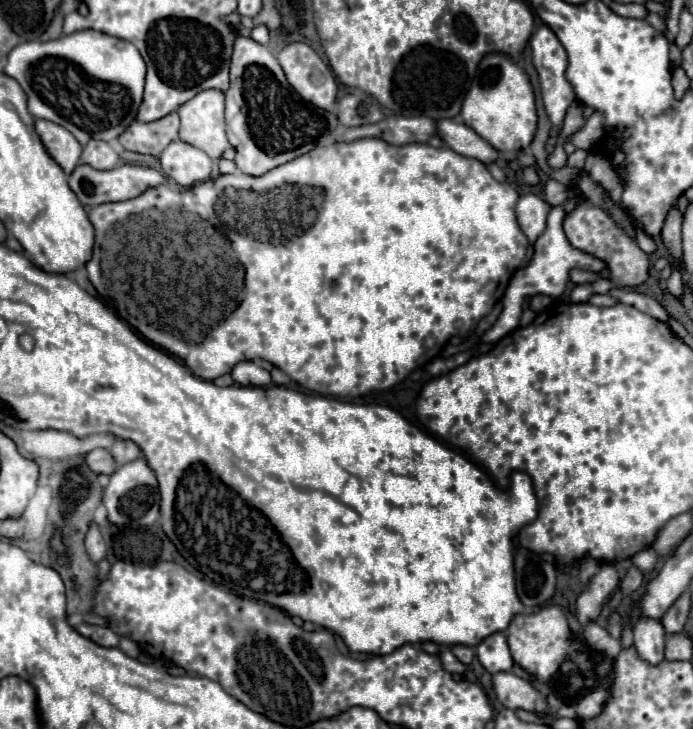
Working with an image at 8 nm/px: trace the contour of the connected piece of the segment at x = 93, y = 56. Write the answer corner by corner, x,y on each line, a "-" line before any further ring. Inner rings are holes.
80,30
74,34
62,34
48,42
22,42
8,54
4,74
14,78
28,96
28,112
34,118
44,118
62,128
68,128
72,136
84,146
90,138
94,140
114,140
128,124
134,122
136,110
142,102
146,64
138,48
116,36
108,36
96,30

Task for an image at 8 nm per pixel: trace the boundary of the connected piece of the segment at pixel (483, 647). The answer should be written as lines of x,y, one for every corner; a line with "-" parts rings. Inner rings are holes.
496,632
488,638
484,638
478,646
478,658
482,662
482,666
490,672
490,674
496,674
496,672
508,672
514,664
512,656
510,656
510,650
508,650
508,644
506,644
506,636
502,632

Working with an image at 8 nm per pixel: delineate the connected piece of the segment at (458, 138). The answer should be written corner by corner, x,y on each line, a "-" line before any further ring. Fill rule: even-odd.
440,120
438,122
438,136
454,152
474,158
474,160
480,160
482,164
492,164
500,158
500,152
496,148
492,148
486,140
482,140
466,124
456,124
454,120

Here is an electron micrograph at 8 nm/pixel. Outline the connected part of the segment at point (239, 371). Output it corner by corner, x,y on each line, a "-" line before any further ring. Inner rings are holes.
240,362
236,368
232,368
232,378
242,386
268,386
270,372
254,362

